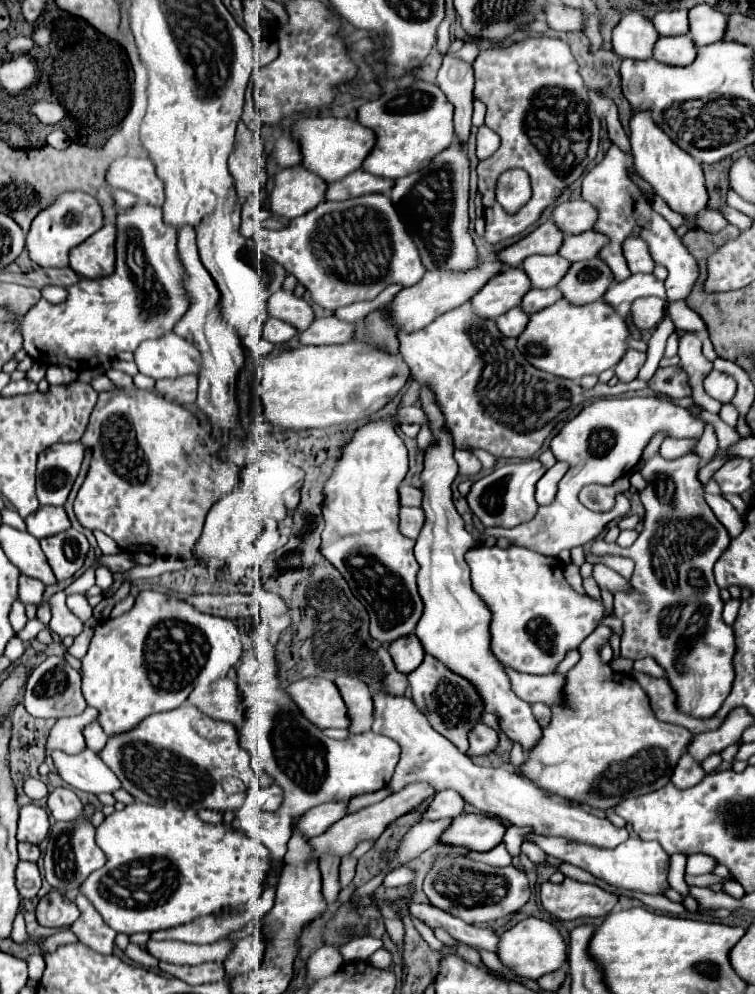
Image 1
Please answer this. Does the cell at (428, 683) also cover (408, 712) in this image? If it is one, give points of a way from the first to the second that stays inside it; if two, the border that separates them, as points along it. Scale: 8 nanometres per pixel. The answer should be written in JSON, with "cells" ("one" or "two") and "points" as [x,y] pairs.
{"cells":"two","points":[[410,697],[413,699],[416,707],[428,718],[430,725],[440,735],[451,741],[462,753],[466,754]]}

